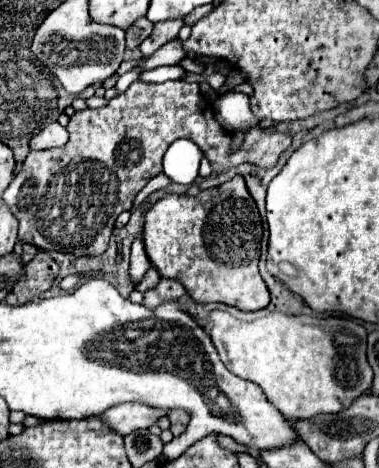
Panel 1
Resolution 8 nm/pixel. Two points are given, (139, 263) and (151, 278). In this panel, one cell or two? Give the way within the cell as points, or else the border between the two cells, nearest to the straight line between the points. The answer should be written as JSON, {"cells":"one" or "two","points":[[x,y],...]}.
{"cells":"two","points":[[135,284],[138,281],[141,281],[141,278],[149,271],[149,268],[151,268],[152,265]]}

